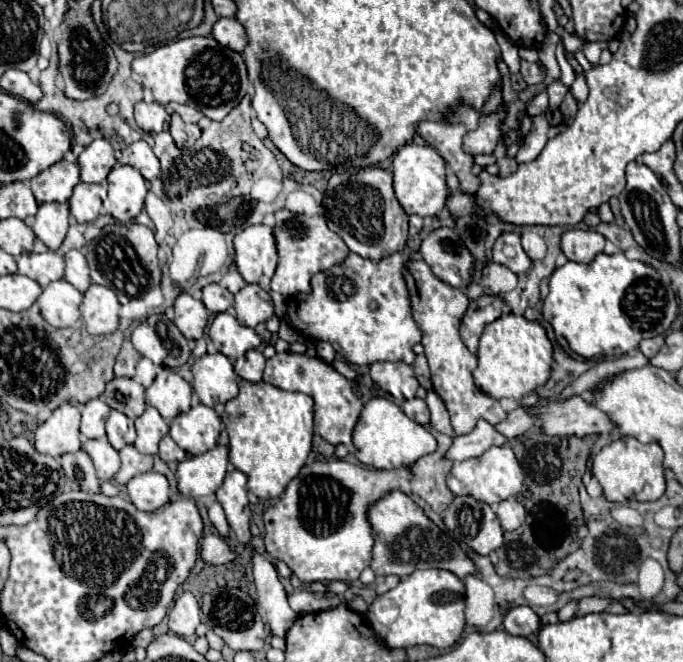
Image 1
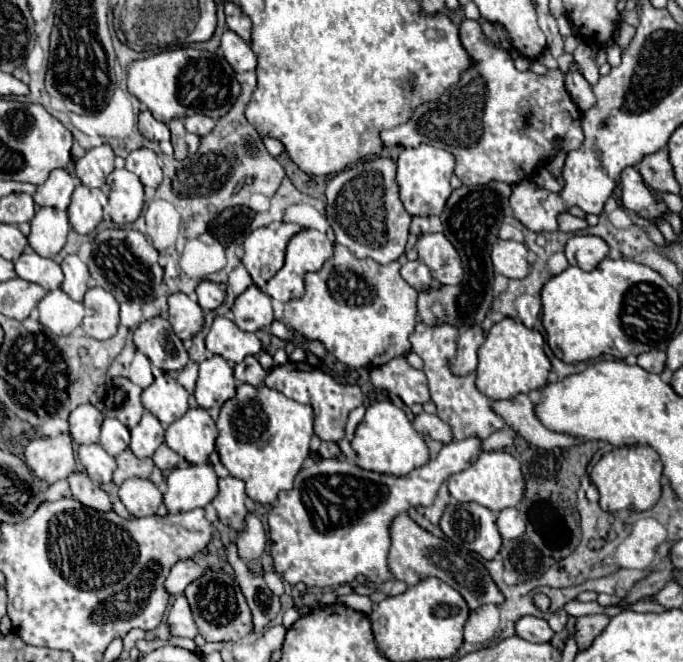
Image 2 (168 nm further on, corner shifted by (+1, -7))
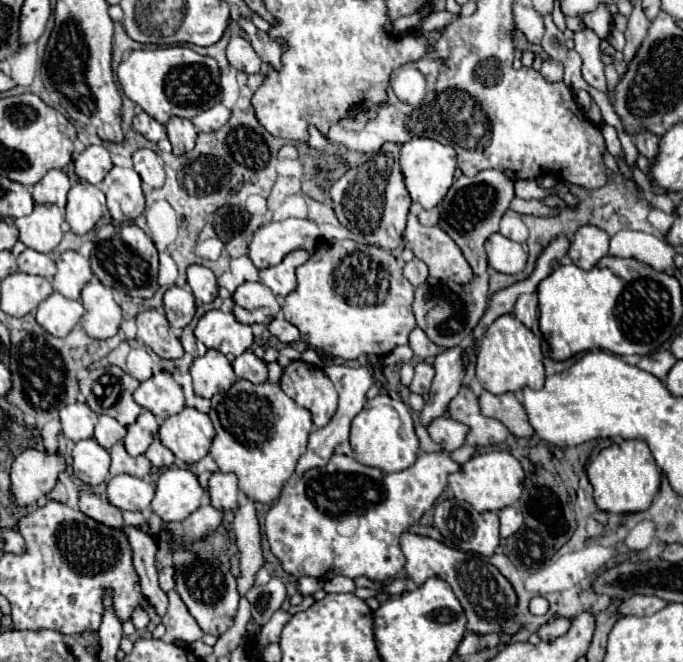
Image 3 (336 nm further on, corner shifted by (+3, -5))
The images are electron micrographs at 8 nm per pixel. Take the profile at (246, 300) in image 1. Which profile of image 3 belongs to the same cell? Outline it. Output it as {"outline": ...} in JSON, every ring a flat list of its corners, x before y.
{"outline":[[325,240,311,254,309,262,297,268,297,282,297,288,283,298,283,306,279,306,275,294,261,282,241,284,233,294,233,314,236,320,246,325,269,324,275,318,275,314,283,310,285,320,299,328,301,338,309,346,319,348,331,356,339,356,343,360,357,360,361,356,385,358,397,346,407,344,409,332,417,326,411,310,413,286,401,274,401,266,389,250,359,244,355,240]]}

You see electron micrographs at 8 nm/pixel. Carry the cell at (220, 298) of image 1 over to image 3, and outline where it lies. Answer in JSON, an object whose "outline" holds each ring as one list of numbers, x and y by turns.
{"outline":[[199,264,189,266,187,268,187,282,199,302,211,304,217,298,217,290,219,290,217,278,209,268,199,266]]}

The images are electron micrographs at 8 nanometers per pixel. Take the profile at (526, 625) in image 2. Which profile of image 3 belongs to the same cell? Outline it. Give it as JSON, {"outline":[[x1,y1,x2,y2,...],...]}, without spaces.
{"outline":[[555,618,547,624,543,624,535,634,539,636,539,640,555,640,559,636,563,636,571,626,571,620,569,618]]}

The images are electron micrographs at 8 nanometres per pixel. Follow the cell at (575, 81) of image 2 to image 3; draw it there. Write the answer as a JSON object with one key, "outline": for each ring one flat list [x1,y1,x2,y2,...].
{"outline":[[601,124,599,128,601,128,601,134,603,134,603,138,605,138,607,152,609,152,615,160,619,160,619,156,623,154,623,148,621,148,621,142,619,142,619,136,617,136,617,130,615,130,613,126,609,126,609,124]]}

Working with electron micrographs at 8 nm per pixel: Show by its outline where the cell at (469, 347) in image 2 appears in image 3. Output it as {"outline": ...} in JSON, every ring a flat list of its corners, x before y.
{"outline":[[453,346,441,352,435,362,435,378,429,392,429,400,421,412,421,424,427,426,433,418,445,414,445,408,453,396,457,396,461,388,461,380,465,376,465,348]]}

